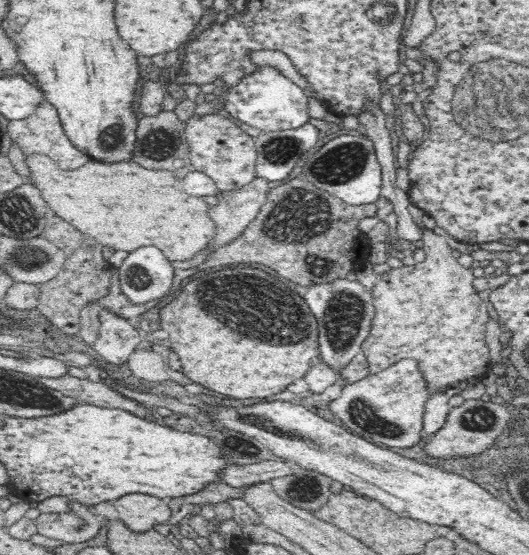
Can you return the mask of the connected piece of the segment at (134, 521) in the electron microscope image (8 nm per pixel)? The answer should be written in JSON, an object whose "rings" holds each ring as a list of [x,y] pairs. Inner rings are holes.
{"rings":[[[133,493],[113,500],[111,503],[117,507],[123,524],[135,533],[143,533],[151,530],[155,525],[167,523],[171,516],[169,505],[163,503],[160,498],[147,494]]]}

